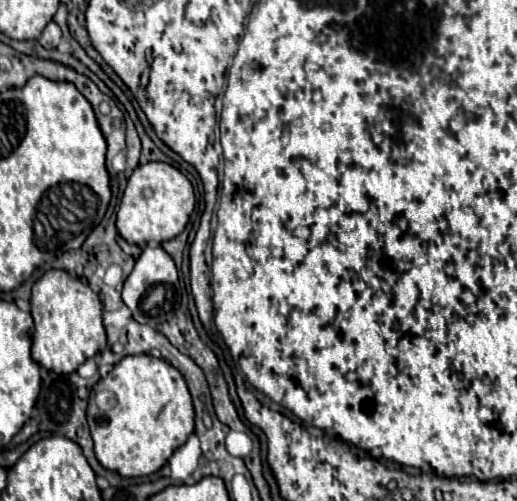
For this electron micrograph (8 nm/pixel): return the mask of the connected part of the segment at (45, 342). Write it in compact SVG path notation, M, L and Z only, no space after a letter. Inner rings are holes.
M48 269L32 287L30 313L34 317L32 359L50 371L72 373L106 347L102 299L84 279L72 277L60 269Z

